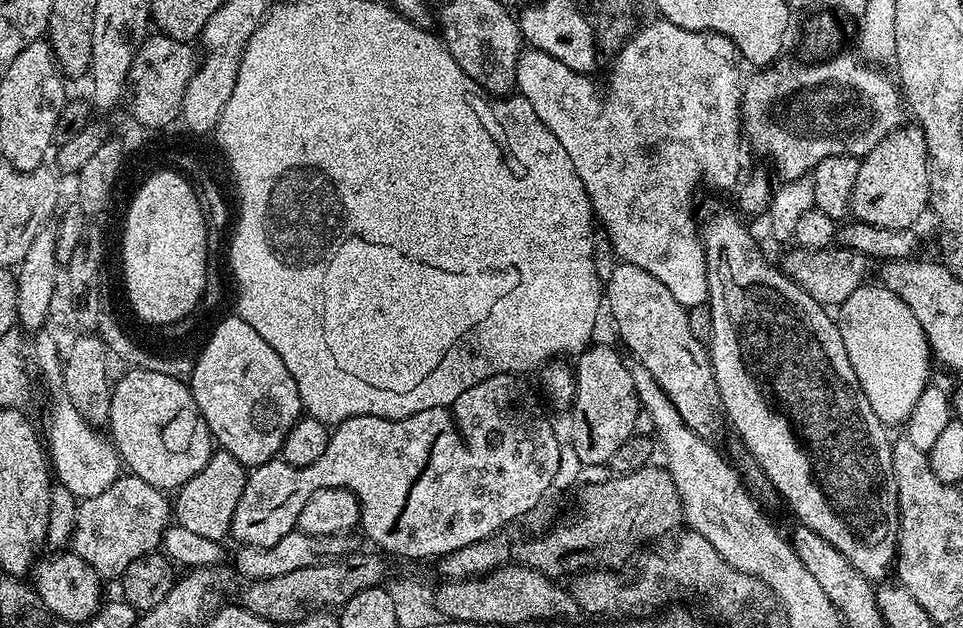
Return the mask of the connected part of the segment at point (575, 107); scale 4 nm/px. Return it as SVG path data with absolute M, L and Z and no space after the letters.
M656 18L653 24L648 24L644 29L633 31L628 40L620 47L615 55L616 62L612 66L612 78L608 82L608 89L604 97L596 89L591 75L570 70L570 66L558 62L558 58L550 58L550 54L535 50L521 51L518 58L518 70L516 71L516 88L519 95L524 96L534 106L534 114L542 118L542 122L562 142L562 150L574 162L574 170L578 178L582 178L582 186L586 186L586 194L592 203L592 211L599 227L608 235L612 248L616 251L616 260L625 264L633 264L641 267L647 273L658 278L666 286L666 290L677 298L680 305L690 309L696 305L705 304L709 296L709 280L706 274L706 258L704 257L704 241L701 229L696 228L696 187L699 184L709 184L712 188L735 189L741 183L740 176L740 140L742 144L742 121L740 119L740 107L744 101L745 77L740 77L740 64L742 57L740 51L726 38L717 32L695 32L686 30L682 26L674 26L674 22L663 18Z

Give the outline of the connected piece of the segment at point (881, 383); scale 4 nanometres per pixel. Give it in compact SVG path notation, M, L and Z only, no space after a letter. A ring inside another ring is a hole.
M863 286L854 290L838 313L850 366L854 366L854 374L858 374L866 398L870 398L874 414L878 414L886 426L903 425L930 383L928 371L933 364L928 339L922 326L918 326L918 318L914 318L910 306L906 306L898 294L882 286Z

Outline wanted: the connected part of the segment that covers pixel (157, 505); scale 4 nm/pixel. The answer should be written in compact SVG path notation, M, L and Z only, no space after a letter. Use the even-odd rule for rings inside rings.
M131 474L121 475L109 488L94 498L80 500L76 505L76 525L70 543L82 562L86 562L102 578L119 578L142 554L155 552L161 547L164 531L168 529L174 508L161 489L142 482Z

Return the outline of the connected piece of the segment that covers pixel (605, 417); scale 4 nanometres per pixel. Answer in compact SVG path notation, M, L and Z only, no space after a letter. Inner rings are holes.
M593 343L575 357L576 395L570 405L572 436L570 443L584 466L607 465L612 456L634 434L634 418L642 411L634 390L632 368L608 344Z

